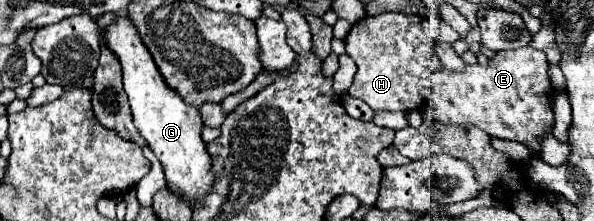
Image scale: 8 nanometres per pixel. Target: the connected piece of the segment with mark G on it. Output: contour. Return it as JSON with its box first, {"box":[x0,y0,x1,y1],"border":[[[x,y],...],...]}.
{"box":[104,17,212,203],"border":[[[118,17],[116,21],[112,21],[112,25],[108,25],[104,31],[104,41],[106,47],[112,53],[116,53],[122,65],[124,91],[132,107],[134,125],[148,141],[154,155],[160,159],[168,187],[174,193],[188,197],[190,203],[196,203],[196,199],[204,197],[204,193],[208,193],[208,189],[212,187],[210,157],[200,137],[202,117],[198,109],[184,105],[184,101],[180,101],[180,95],[172,93],[168,85],[164,85],[164,79],[160,77],[160,71],[156,69],[152,55],[148,53],[134,23],[128,17]]]}

